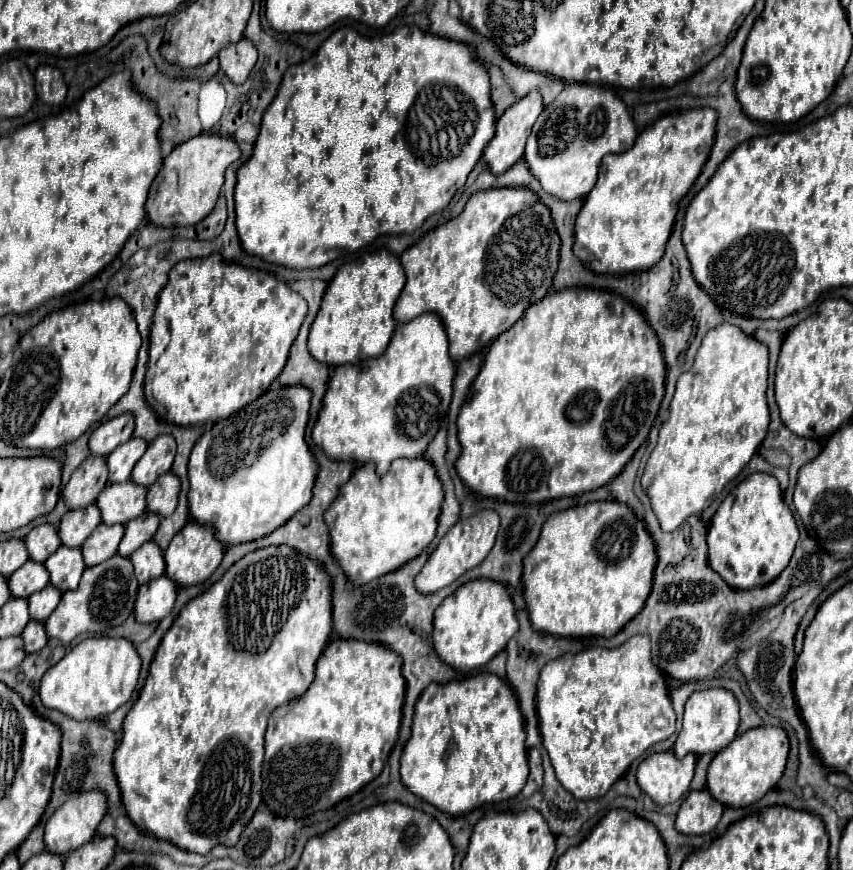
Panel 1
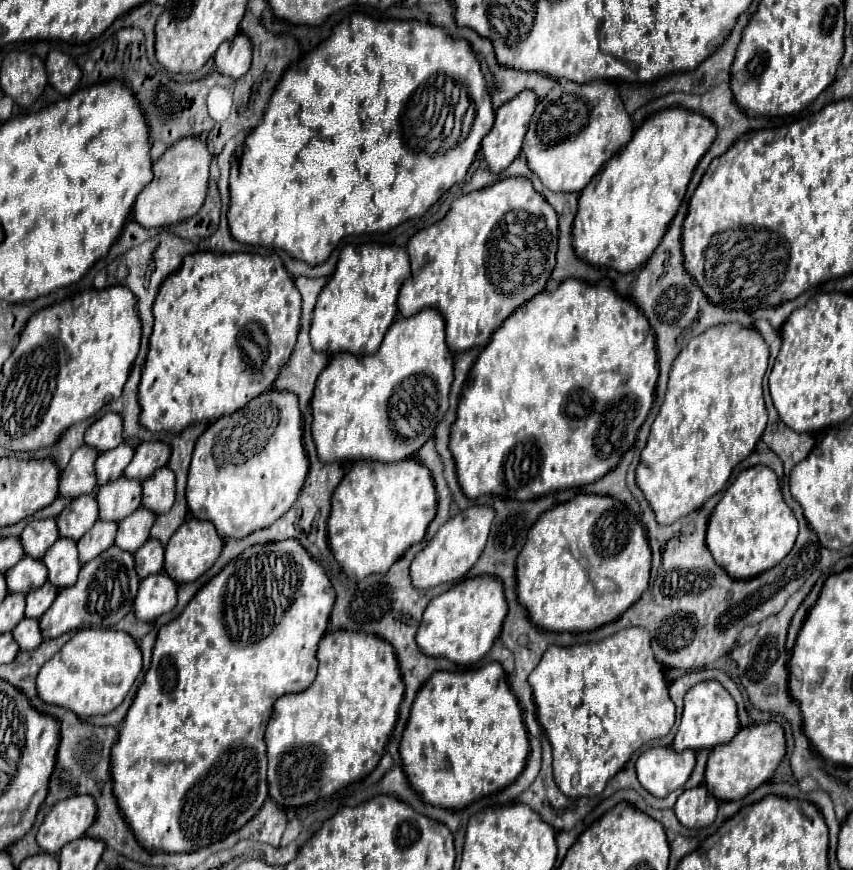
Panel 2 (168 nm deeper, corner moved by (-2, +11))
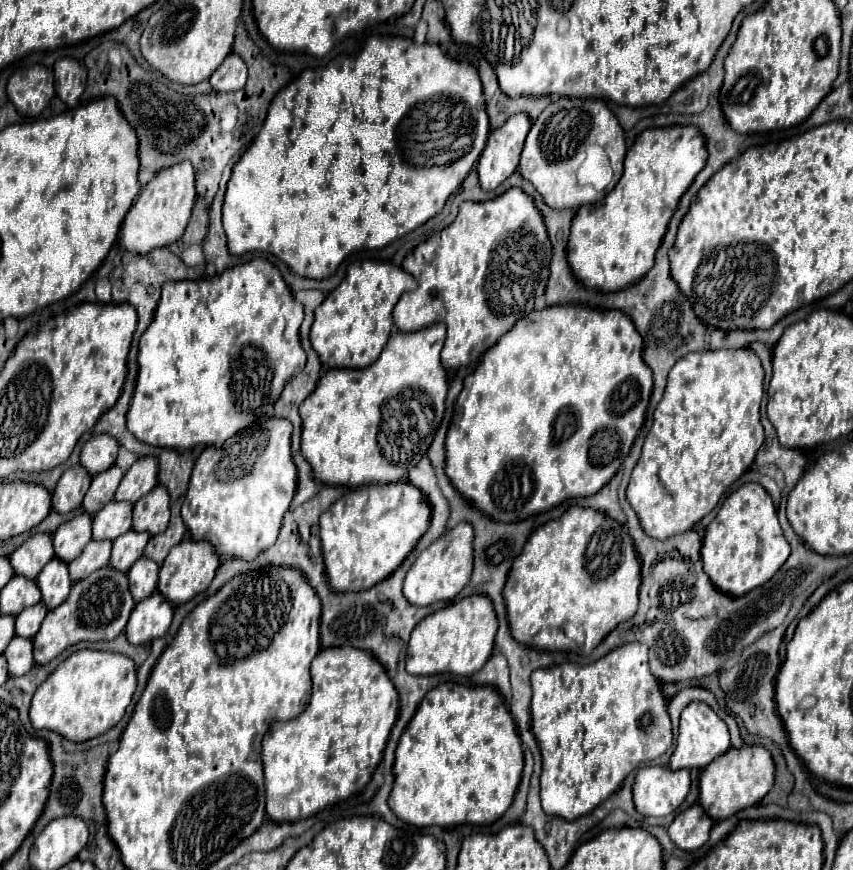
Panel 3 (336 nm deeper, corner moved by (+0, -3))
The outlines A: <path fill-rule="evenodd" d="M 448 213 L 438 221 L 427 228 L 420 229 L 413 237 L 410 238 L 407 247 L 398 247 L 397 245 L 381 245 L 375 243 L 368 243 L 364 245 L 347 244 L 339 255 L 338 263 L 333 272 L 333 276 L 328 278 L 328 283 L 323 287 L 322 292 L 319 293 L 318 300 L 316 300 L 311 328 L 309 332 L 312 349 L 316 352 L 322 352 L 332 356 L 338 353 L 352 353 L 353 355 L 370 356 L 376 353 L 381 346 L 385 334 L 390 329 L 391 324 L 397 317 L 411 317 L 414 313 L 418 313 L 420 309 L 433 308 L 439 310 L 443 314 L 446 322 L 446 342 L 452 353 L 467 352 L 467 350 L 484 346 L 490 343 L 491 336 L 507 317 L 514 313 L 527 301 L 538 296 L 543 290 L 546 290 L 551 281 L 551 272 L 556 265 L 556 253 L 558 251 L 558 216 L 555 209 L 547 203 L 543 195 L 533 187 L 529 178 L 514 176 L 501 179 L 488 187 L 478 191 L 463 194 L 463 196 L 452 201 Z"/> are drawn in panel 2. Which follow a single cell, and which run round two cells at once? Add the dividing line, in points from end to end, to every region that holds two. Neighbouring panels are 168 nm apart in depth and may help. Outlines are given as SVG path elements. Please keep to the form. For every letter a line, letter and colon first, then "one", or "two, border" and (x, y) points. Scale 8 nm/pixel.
A: two, border (406, 248), (410, 275), (398, 290), (396, 306), (399, 316)

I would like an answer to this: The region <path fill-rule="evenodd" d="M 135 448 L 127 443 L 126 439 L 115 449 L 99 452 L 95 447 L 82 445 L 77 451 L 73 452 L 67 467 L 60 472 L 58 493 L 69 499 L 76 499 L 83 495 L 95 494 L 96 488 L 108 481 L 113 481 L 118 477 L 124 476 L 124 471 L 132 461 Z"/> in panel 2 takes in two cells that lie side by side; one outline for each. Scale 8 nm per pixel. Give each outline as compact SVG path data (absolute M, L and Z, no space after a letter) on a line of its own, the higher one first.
M126 439L115 449L99 452L95 464L98 486L124 476L124 471L132 461L134 454L135 448L127 443Z
M86 444L74 451L67 467L60 472L59 495L76 499L83 495L95 494L98 488L95 472L98 456L99 451Z

